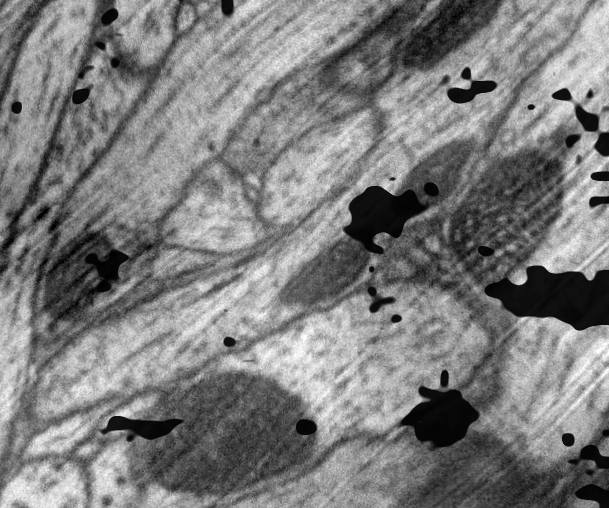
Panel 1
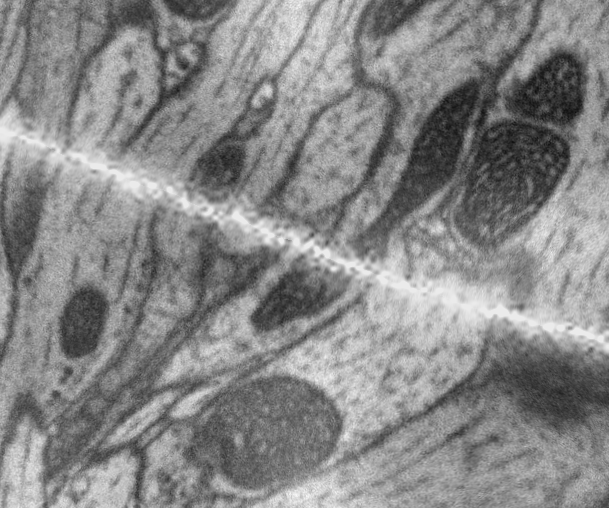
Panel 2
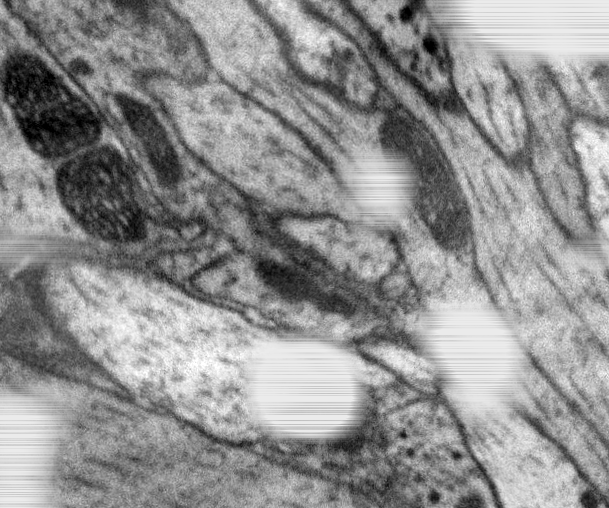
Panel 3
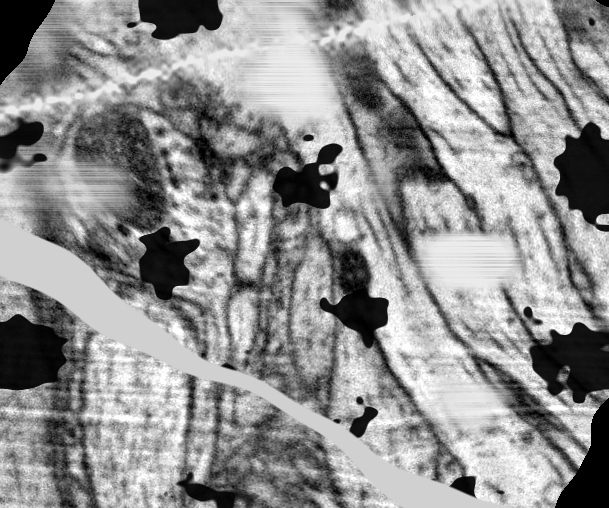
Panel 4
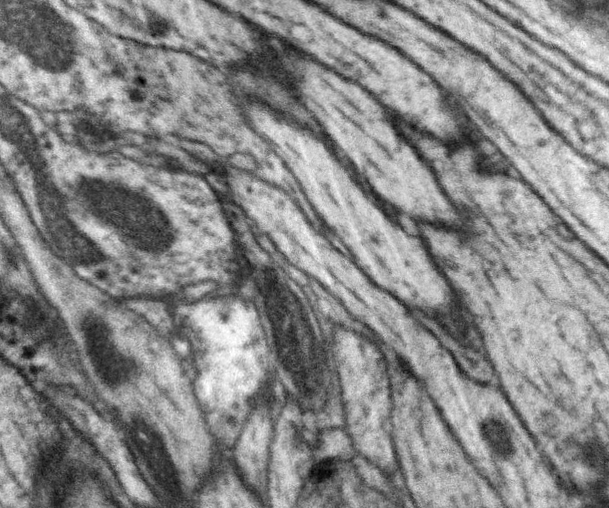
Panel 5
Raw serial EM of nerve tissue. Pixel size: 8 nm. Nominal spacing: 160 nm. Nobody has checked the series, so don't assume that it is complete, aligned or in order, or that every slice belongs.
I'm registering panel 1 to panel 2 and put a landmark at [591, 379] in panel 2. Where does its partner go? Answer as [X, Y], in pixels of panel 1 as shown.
[604, 402]

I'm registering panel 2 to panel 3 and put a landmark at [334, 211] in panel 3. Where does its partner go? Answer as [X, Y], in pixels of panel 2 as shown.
[302, 199]

